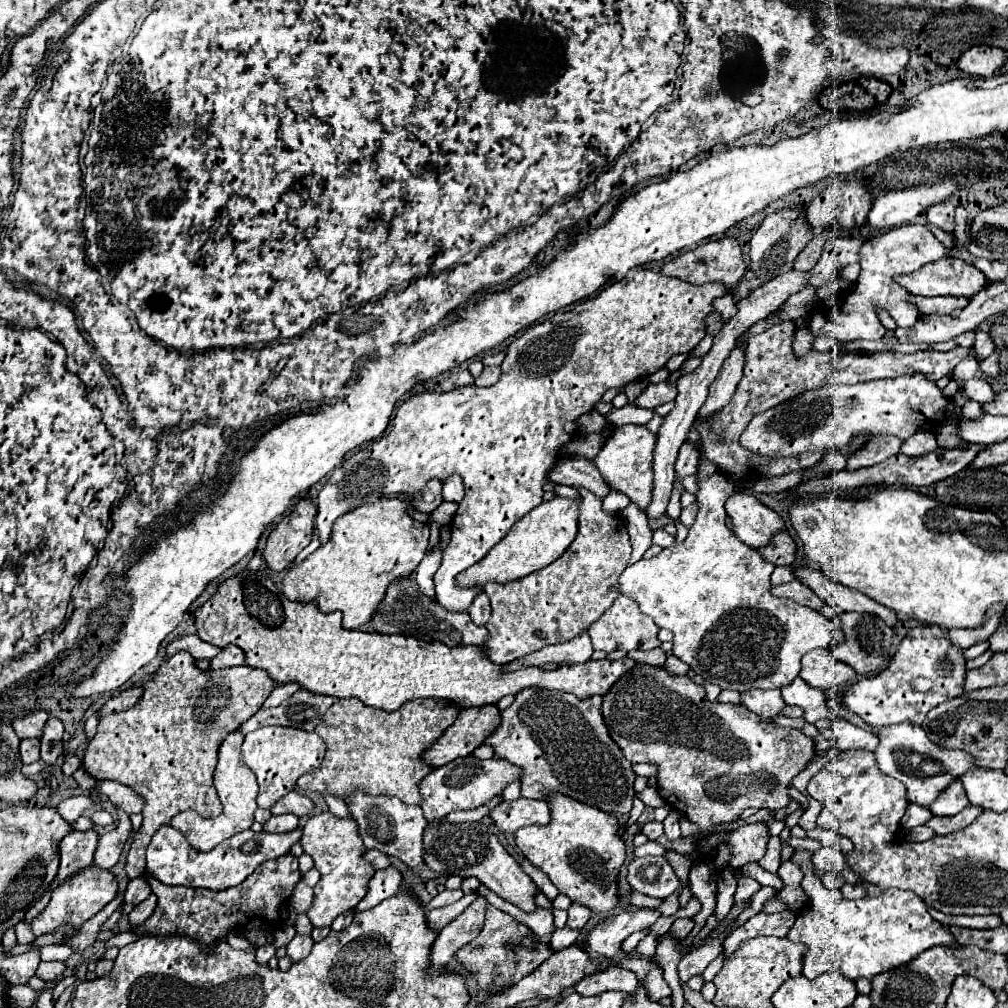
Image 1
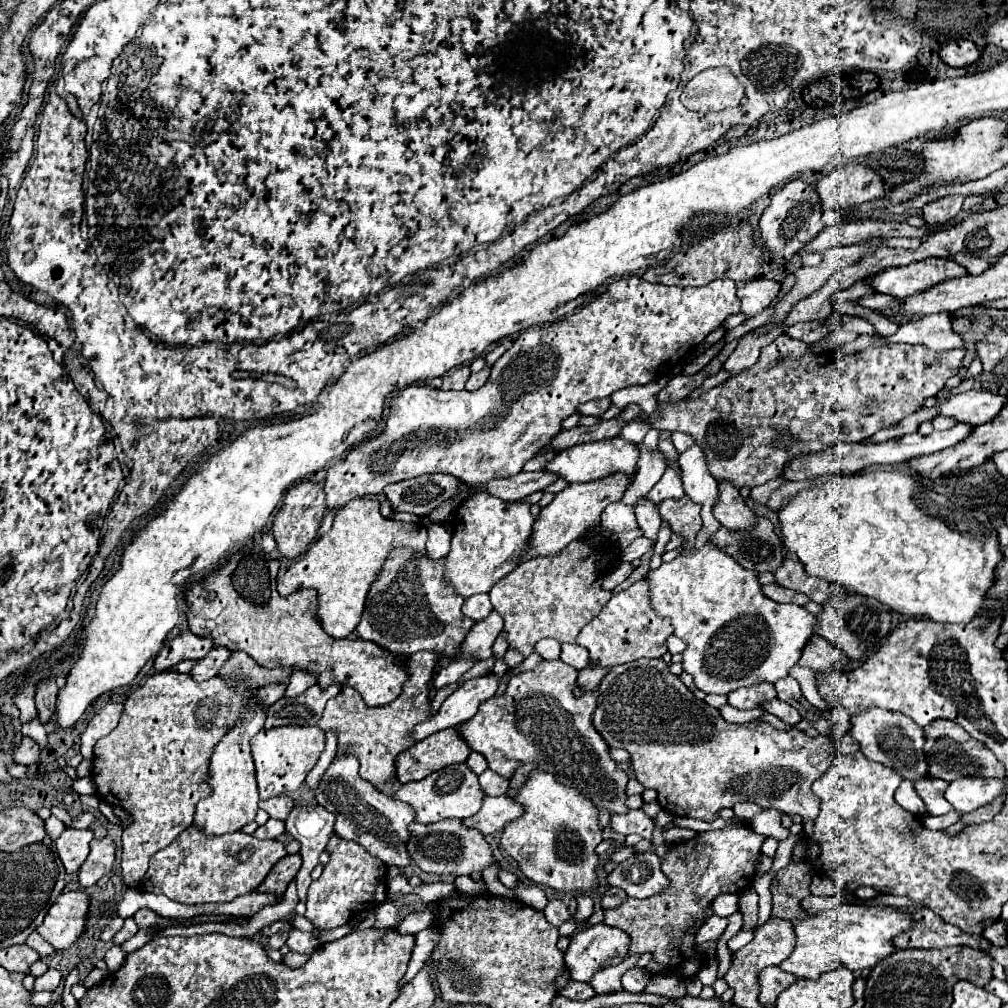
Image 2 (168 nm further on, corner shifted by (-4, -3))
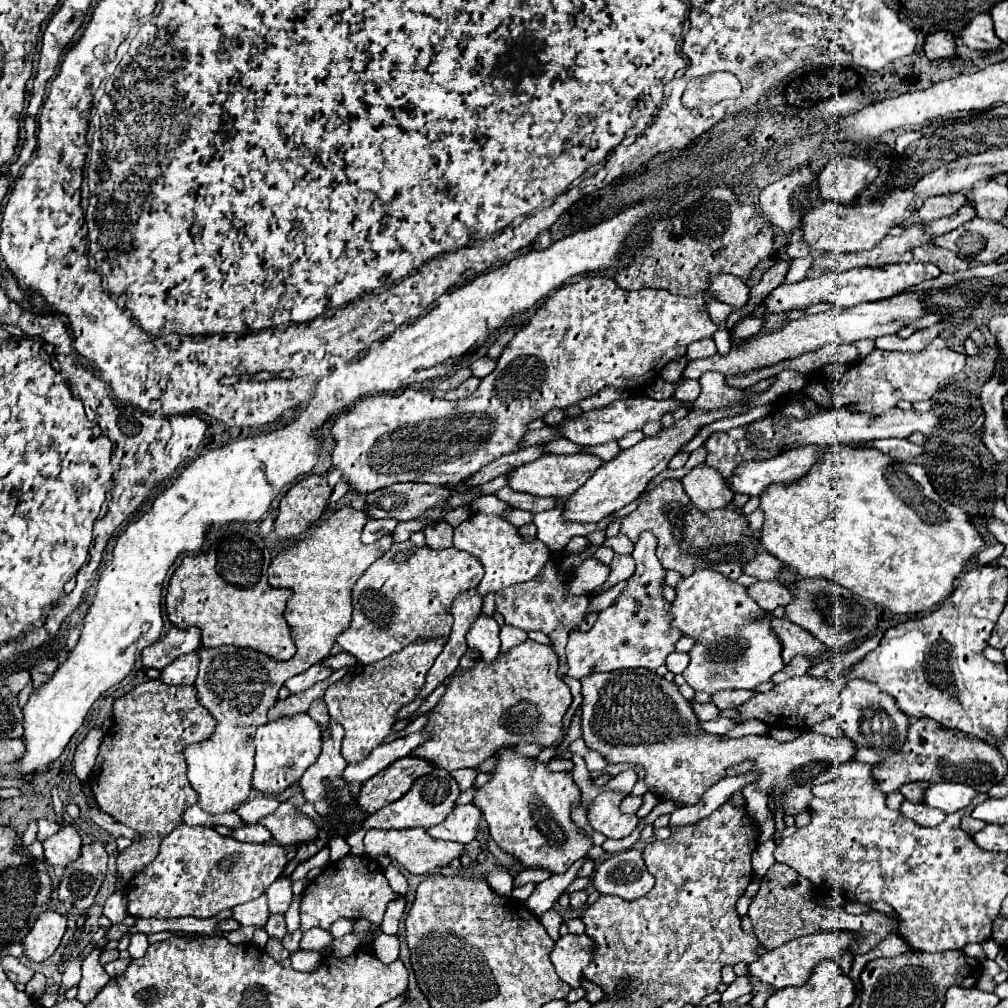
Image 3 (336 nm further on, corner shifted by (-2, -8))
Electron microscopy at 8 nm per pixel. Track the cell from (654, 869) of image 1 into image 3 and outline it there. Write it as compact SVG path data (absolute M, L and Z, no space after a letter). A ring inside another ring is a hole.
M625 850L613 854L609 860L597 866L593 884L601 894L635 900L645 896L653 888L655 878L651 876L651 872L647 872L645 860L639 850Z

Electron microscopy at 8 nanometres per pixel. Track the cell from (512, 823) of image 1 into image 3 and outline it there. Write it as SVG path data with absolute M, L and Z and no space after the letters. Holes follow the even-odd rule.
M463 804L463 806L457 806L443 824L437 824L427 832L441 840L469 844L477 838L481 824L483 824L483 812L475 804Z

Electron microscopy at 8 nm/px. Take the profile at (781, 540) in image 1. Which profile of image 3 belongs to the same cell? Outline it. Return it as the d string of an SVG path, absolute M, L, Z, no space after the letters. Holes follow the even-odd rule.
M663 480L647 494L647 500L641 502L635 512L625 516L621 524L621 532L633 542L637 542L639 532L643 530L651 530L657 536L657 558L665 570L671 568L681 576L689 576L697 568L709 568L731 576L731 580L737 580L743 574L743 564L753 560L759 552L759 538L749 536L747 528L747 518L733 508L709 514L699 512L691 504L687 492L683 492L683 484L679 480Z

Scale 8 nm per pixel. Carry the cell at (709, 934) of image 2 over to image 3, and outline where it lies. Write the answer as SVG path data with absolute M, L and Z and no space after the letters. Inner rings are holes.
M737 976L735 982L731 982L727 986L727 990L721 994L721 1002L729 1002L729 1000L735 1000L743 994L749 994L749 980L745 976Z

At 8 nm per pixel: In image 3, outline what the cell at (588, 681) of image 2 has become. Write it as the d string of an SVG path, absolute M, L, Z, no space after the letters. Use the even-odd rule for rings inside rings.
M580 708L576 710L576 713L574 714L570 728L568 730L568 734L566 735L563 744L561 744L561 748L559 748L559 752L563 752L563 750L566 750L566 748L571 744L571 742L575 741L577 738L580 738L582 735L581 730L581 716L578 711Z

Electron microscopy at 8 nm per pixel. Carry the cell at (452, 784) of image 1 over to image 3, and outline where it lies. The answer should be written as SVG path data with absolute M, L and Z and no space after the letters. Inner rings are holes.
M435 770L435 772L427 774L427 776L421 776L419 780L415 780L411 790L403 798L379 808L379 812L369 816L363 830L359 830L346 838L350 846L349 853L358 856L364 854L363 838L369 828L381 828L381 830L395 828L395 830L401 830L401 828L417 828L417 826L431 828L435 824L441 824L451 814L451 810L455 808L455 802L459 798L459 794L461 794L459 784L455 784L455 780L449 776L447 770Z

